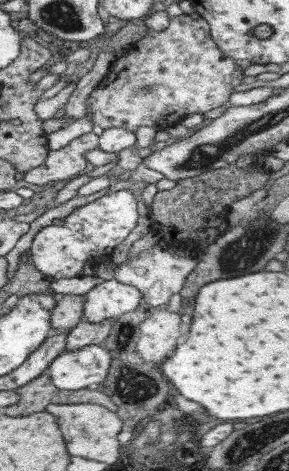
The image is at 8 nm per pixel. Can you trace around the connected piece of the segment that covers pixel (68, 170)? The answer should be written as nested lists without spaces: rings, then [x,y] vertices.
[[[82,134],[58,150],[48,150],[44,162],[24,172],[21,179],[36,186],[49,185],[53,177],[72,179],[86,163],[83,152],[96,149],[97,144],[96,134]]]

